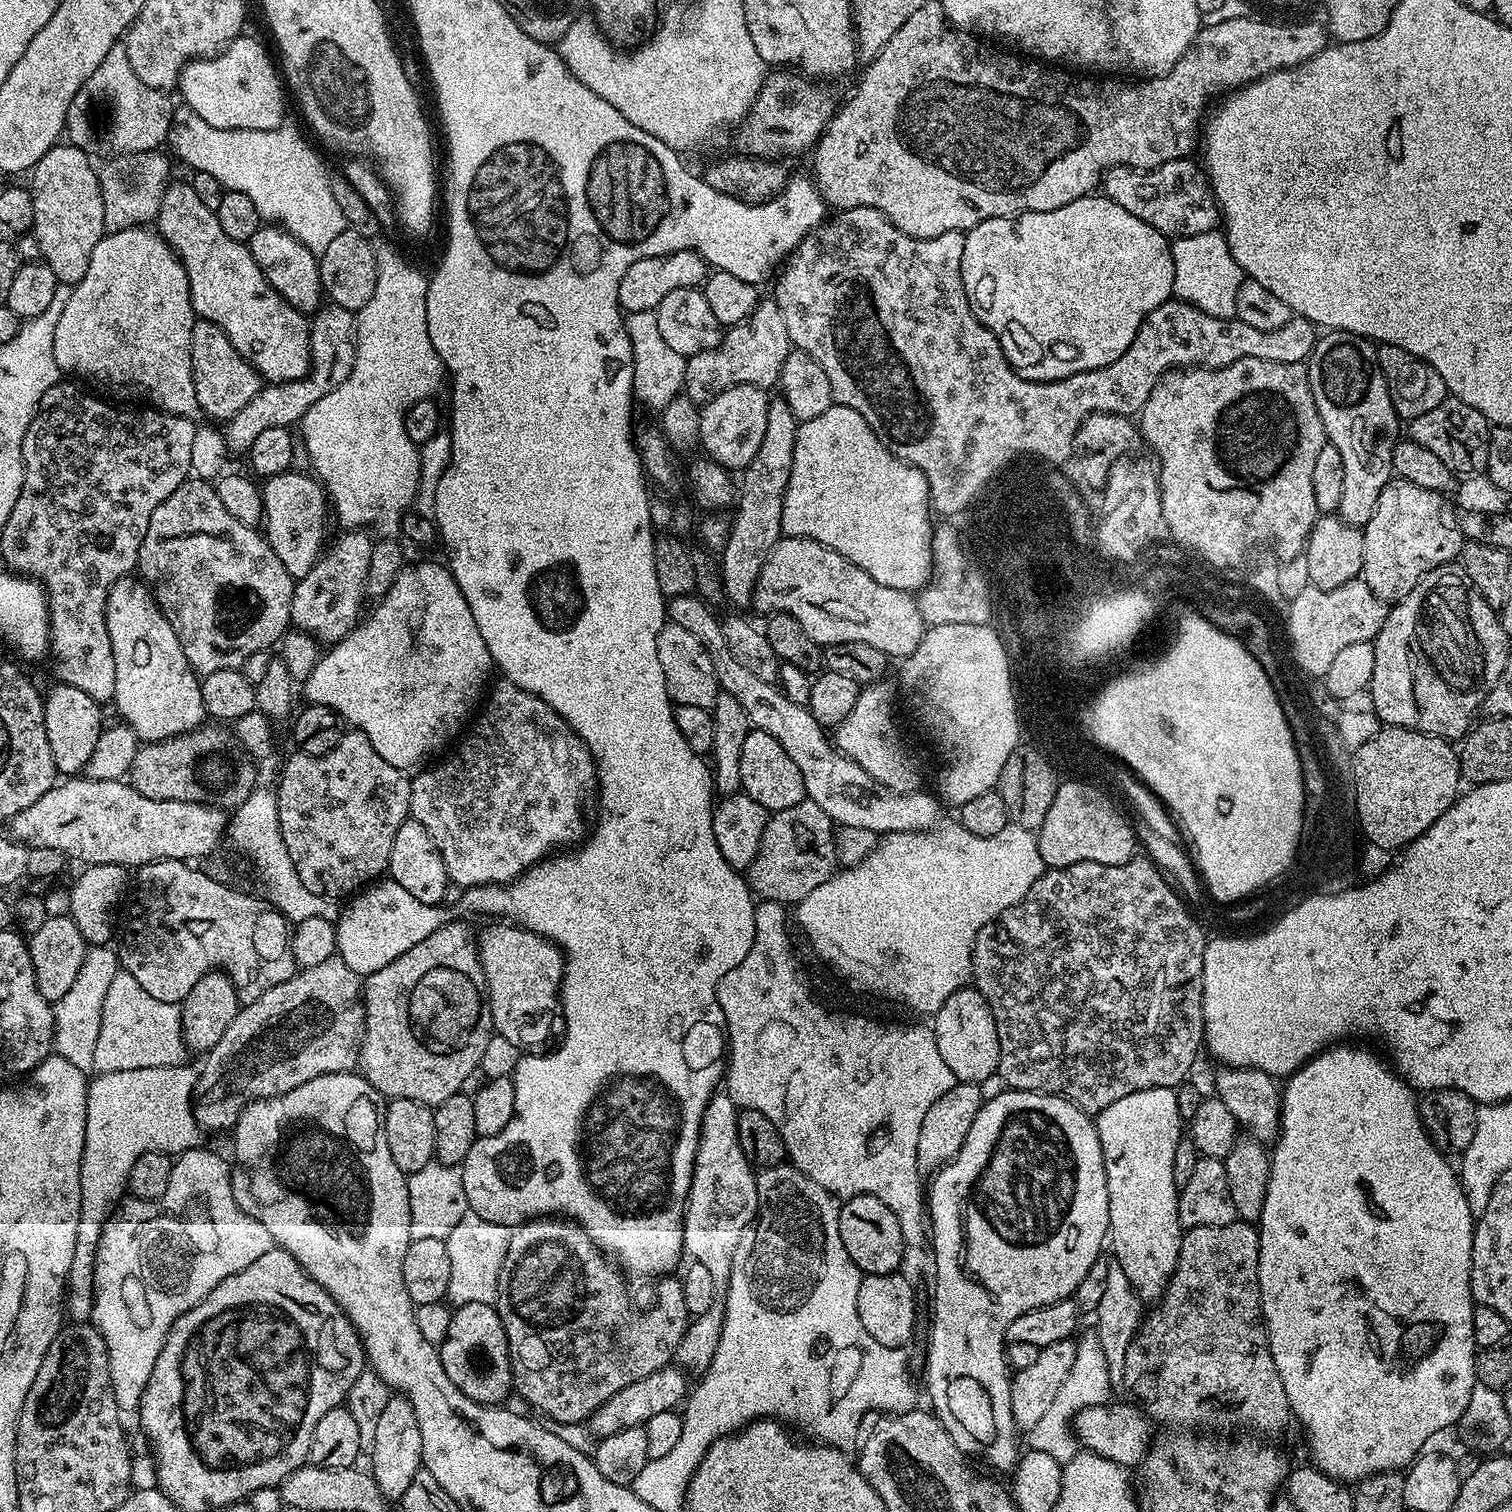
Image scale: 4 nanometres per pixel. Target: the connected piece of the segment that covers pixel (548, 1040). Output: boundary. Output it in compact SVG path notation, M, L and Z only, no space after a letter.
M496 922L493 928L488 928L478 936L478 951L480 954L480 965L486 974L486 999L490 1006L490 1014L492 1015L492 1027L495 1034L501 1035L507 1041L512 1042L514 1046L523 1050L528 1054L544 1054L549 1050L557 1047L558 1041L564 1034L564 1008L560 1005L560 983L564 977L564 954L558 945L547 940L545 936L539 936L536 932L530 932L526 928L513 926L508 922Z

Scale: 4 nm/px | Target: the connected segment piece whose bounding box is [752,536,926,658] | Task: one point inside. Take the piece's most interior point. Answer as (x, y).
(836, 601)

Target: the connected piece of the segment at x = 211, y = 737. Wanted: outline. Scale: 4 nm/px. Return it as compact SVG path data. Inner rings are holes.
M201 726L183 736L141 743L134 754L127 779L142 798L211 804L214 808L234 810L257 787L253 757L240 747L227 727Z

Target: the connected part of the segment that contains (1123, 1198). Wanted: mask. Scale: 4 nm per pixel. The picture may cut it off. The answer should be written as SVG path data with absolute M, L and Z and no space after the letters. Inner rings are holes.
M1151 1088L1150 1090L1138 1090L1134 1094L1126 1094L1126 1098L1118 1098L1118 1102L1113 1102L1110 1106L1106 1106L1106 1110L1102 1110L1100 1115L1095 1117L1094 1123L1098 1130L1098 1138L1102 1146L1102 1154L1104 1155L1104 1169L1106 1170L1106 1186L1108 1187L1108 1201L1110 1202L1110 1252L1114 1255L1114 1262L1118 1266L1122 1266L1126 1278L1130 1278L1130 1286L1134 1286L1134 1290L1138 1294L1138 1298L1142 1302L1159 1301L1164 1295L1166 1286L1170 1282L1170 1278L1176 1269L1178 1262L1178 1250L1180 1249L1180 1237L1182 1229L1180 1219L1178 1218L1178 1202L1176 1201L1178 1189L1174 1182L1174 1150L1178 1146L1178 1142L1182 1139L1182 1121L1178 1114L1178 1098L1175 1091L1170 1088Z

